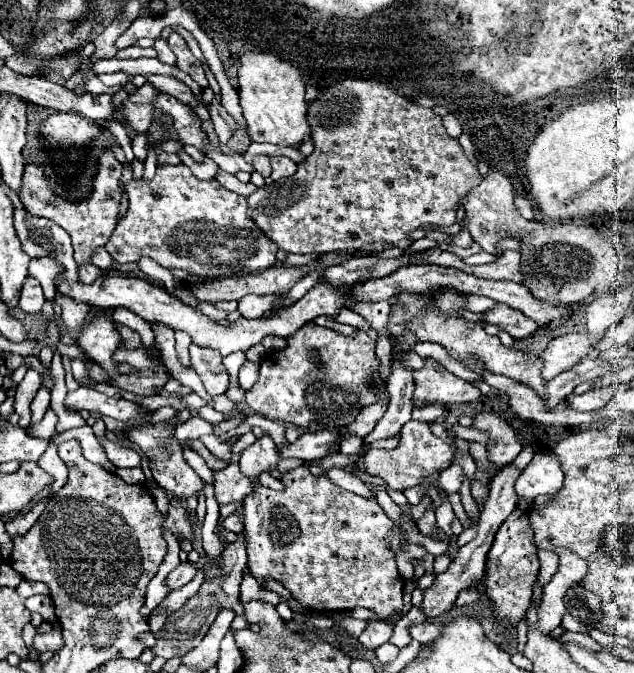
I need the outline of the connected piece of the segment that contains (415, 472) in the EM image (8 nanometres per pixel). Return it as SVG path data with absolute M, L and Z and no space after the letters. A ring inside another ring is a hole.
M409 420L403 430L401 430L401 438L399 438L399 446L393 450L381 450L381 448L369 448L363 454L363 468L369 474L381 476L389 488L401 490L405 492L411 486L421 484L427 476L437 474L445 468L449 468L453 462L453 446L441 438L437 438L431 430L429 424L419 422L419 420Z

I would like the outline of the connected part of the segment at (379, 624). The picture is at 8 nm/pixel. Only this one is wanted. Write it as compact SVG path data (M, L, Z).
M370 619L358 640L364 643L367 649L375 650L381 644L388 642L393 634L393 626L381 620Z

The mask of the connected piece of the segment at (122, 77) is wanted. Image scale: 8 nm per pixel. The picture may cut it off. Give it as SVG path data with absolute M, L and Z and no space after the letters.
M113 72L113 74L101 74L99 80L105 84L105 86L117 86L117 84L125 84L127 82L127 74L123 72Z

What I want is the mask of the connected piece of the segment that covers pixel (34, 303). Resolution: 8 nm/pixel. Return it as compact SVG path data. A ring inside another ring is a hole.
M27 278L27 282L23 284L21 288L21 300L19 300L19 308L23 312L29 312L29 314L35 314L41 310L41 306L45 304L45 298L43 298L43 290L41 290L41 284L35 280L35 278Z

